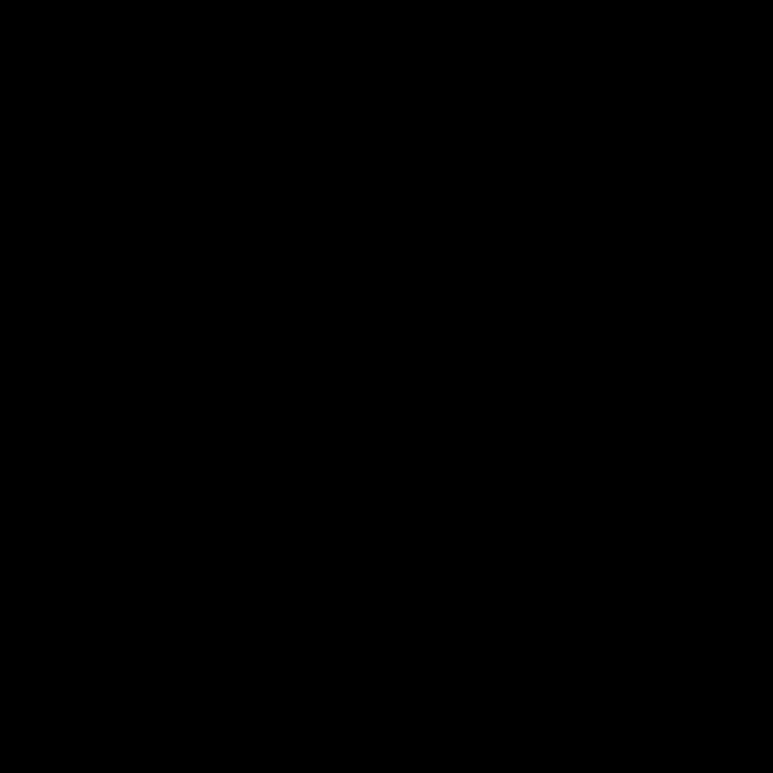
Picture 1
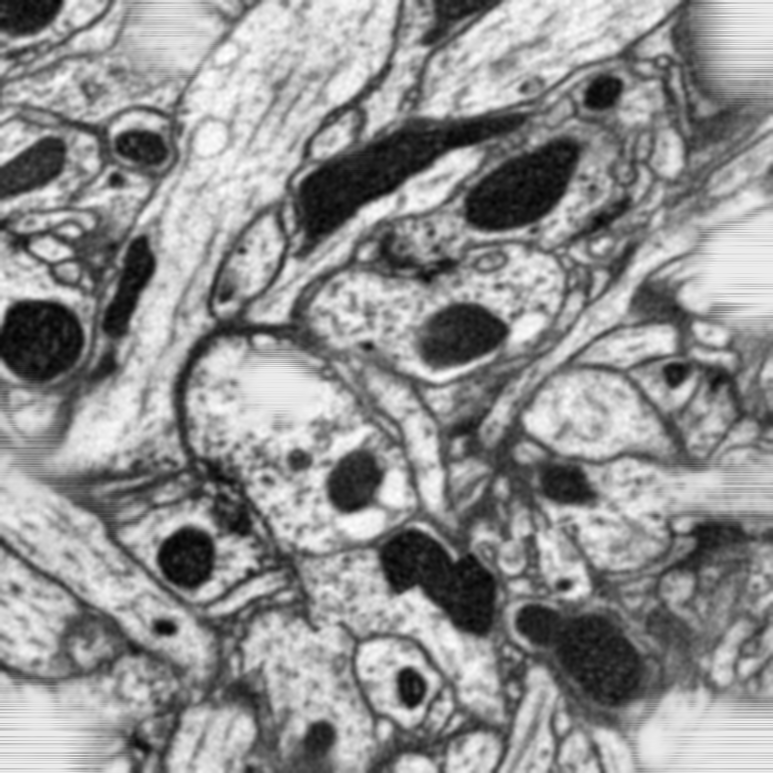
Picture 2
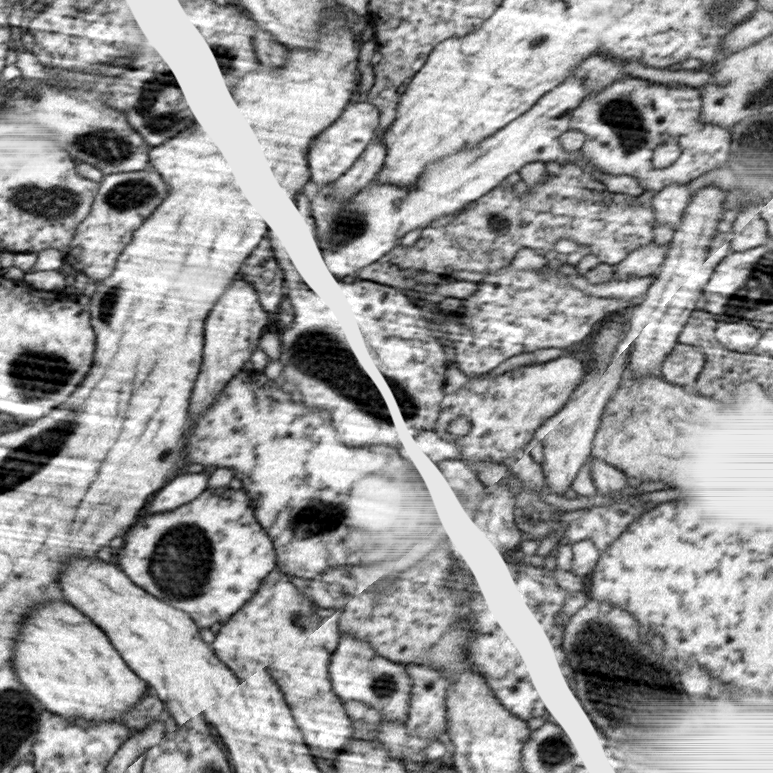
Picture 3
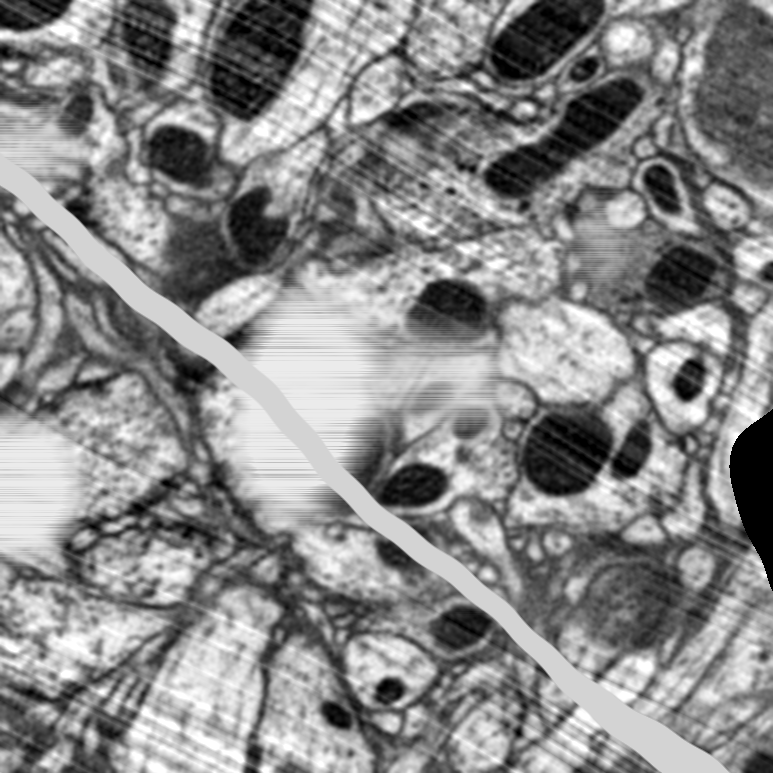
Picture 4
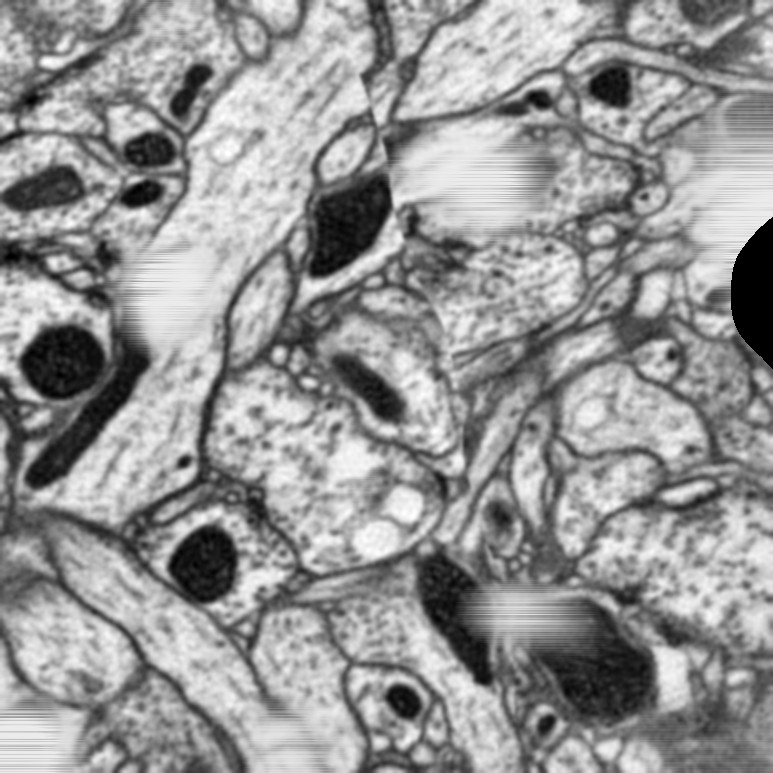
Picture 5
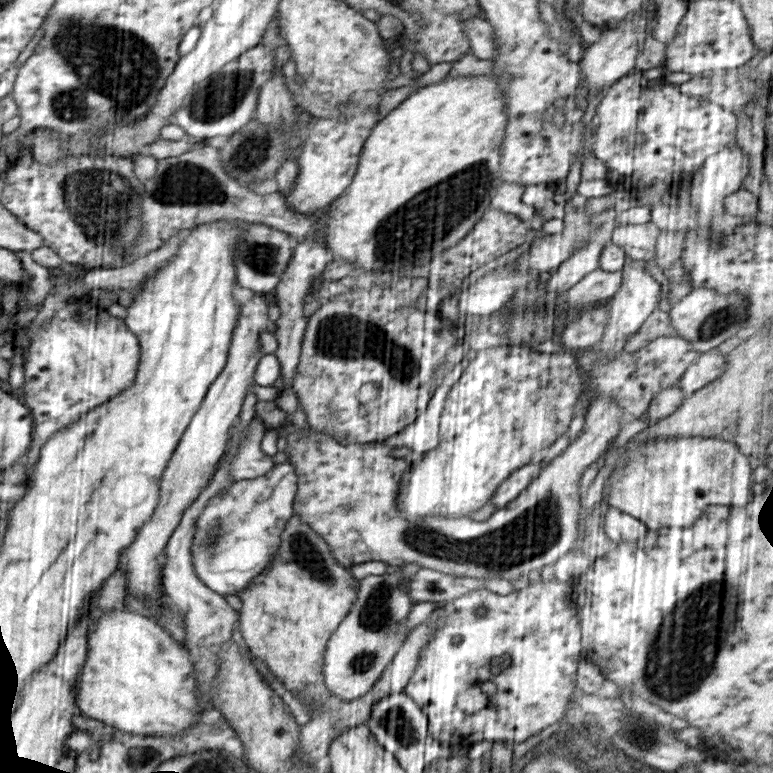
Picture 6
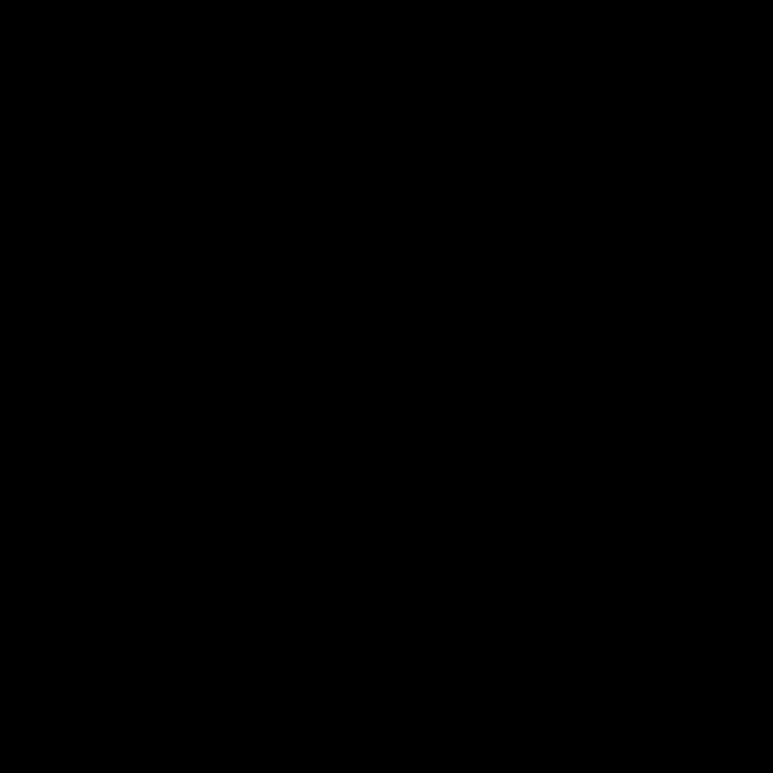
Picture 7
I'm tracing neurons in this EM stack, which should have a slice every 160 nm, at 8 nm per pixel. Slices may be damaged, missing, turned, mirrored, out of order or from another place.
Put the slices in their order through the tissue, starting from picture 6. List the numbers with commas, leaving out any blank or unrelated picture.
6, 3, 5, 2, 4

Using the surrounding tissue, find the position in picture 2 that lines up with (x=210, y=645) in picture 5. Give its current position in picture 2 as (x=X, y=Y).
(x=196, y=634)

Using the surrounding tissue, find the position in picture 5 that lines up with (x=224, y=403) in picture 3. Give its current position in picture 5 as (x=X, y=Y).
(x=246, y=405)

